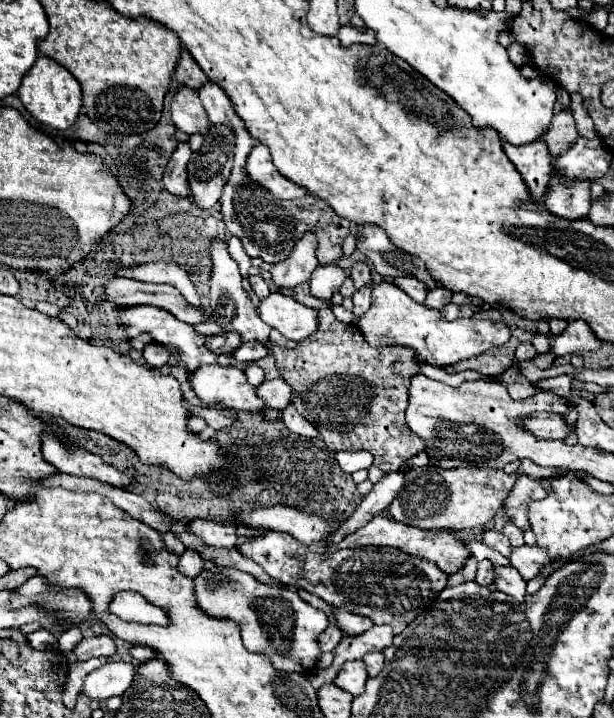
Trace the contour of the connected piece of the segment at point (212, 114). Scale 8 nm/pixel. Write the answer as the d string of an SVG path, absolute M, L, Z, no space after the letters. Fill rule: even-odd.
M207 80L207 84L203 84L203 88L199 88L199 98L203 102L203 108L205 108L211 124L231 124L235 130L233 172L231 172L231 178L221 196L221 214L223 214L223 222L225 222L227 230L243 242L243 248L251 258L263 258L265 262L285 260L289 256L289 250L293 248L295 240L299 240L303 232L311 230L311 232L315 232L315 236L319 240L319 248L317 248L319 264L333 264L343 254L341 240L349 234L351 222L337 216L323 200L319 200L311 194L303 196L301 200L279 200L279 198L273 198L265 188L249 182L243 166L245 166L247 154L255 146L255 140L245 130L243 120L239 120L239 116L235 114L231 98L213 80Z

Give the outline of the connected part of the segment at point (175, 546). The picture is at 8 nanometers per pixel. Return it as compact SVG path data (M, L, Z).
M165 532L165 534L163 534L163 540L165 540L165 544L167 544L167 550L173 552L173 554L177 554L177 556L185 550L183 542L181 542L173 532Z

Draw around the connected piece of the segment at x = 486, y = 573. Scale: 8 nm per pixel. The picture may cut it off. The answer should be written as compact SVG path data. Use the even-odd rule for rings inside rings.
M481 560L481 562L479 562L479 568L477 568L475 582L481 584L481 586L489 586L489 584L493 582L493 578L495 578L493 568L495 568L495 564L493 564L491 560Z

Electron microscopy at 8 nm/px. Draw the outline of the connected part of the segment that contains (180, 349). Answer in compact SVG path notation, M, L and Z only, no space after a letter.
M133 306L133 308L127 308L127 310L121 310L119 314L119 322L127 328L127 334L129 338L135 338L143 332L151 334L155 342L167 346L171 352L179 354L179 358L185 362L187 370L193 372L195 368L203 366L203 364L215 364L217 362L217 356L213 352L209 352L203 344L199 344L201 340L205 340L205 336L199 336L193 326L189 324L183 324L181 320L175 320L175 316L171 316L169 312L161 310L161 308L155 308L155 306Z

